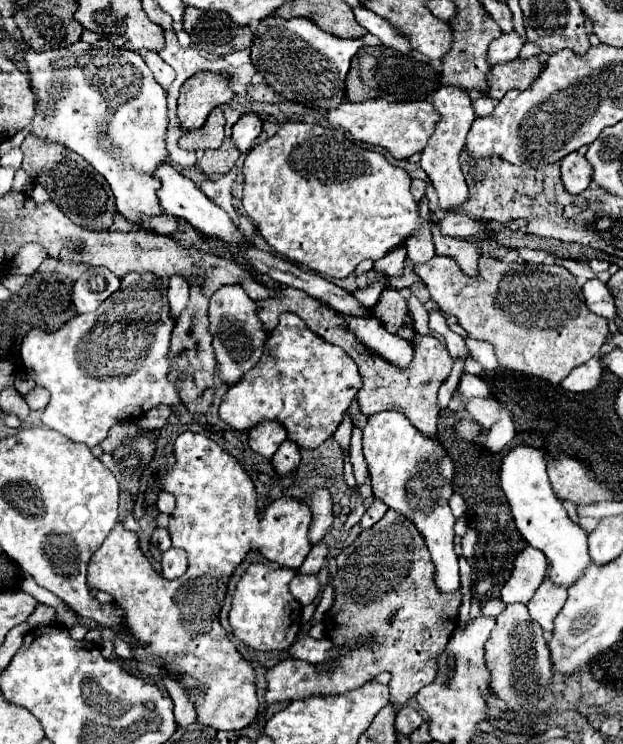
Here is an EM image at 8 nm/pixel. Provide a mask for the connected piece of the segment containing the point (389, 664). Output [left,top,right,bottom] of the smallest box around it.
[266,510,462,705]

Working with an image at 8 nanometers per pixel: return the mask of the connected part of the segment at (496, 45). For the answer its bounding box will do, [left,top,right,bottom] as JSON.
[488,32,524,64]

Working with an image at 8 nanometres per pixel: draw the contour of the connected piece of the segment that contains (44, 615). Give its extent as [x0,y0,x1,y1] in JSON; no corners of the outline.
[28,604,56,628]

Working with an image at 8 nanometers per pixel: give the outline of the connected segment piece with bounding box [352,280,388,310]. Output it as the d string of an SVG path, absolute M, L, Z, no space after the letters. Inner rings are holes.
M376 280L376 282L368 284L368 286L356 288L352 294L356 296L356 300L358 300L358 302L360 302L364 308L372 310L372 306L378 302L378 298L380 298L380 294L382 294L382 290L384 290L386 286L388 286L388 280L386 280L386 282Z

